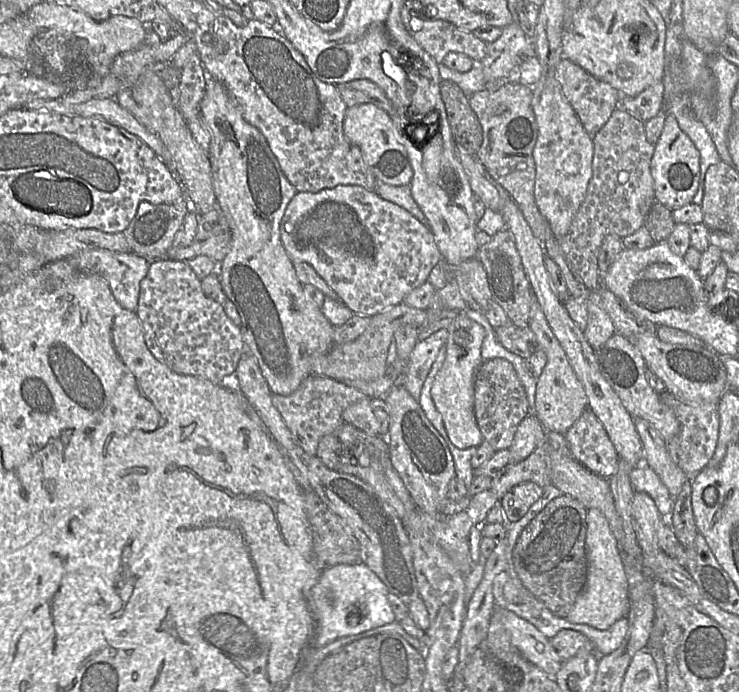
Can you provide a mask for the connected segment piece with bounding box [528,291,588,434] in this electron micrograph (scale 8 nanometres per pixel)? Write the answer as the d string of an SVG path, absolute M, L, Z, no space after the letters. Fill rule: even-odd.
M532 291L528 326L535 335L538 347L546 353L547 357L546 365L536 380L533 413L546 431L565 434L587 408L587 396Z

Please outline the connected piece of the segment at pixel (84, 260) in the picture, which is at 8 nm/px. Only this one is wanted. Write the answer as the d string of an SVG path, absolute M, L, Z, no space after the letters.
M87 249L64 258L79 273L100 275L108 284L118 303L125 309L135 312L138 306L140 283L147 275L150 261L134 252L115 252L107 249Z

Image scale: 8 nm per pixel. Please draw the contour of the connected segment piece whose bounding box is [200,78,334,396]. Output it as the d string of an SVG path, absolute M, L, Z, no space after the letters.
M213 78L207 81L200 113L211 136L208 154L217 207L225 216L232 234L230 251L218 264L215 273L219 276L225 296L240 315L240 331L244 344L255 357L271 392L287 396L311 376L314 362L334 346L333 326L304 294L303 285L298 280L293 262L281 241L282 218L298 191L284 175L263 134L245 121L237 101Z

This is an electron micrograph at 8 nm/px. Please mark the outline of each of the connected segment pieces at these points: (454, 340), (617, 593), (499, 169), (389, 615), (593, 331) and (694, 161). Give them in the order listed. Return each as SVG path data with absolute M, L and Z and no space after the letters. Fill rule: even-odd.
M461 313L452 321L447 328L447 331L448 338L445 345L446 357L442 367L435 376L430 395L436 409L442 416L449 441L459 449L478 447L484 439L474 414L474 381L477 369L483 362L481 347L485 337L485 330L480 324L470 319L465 313Z
M595 508L587 509L585 547L588 563L587 579L566 618L575 624L586 624L599 630L606 630L627 613L628 577L621 558L619 543L610 524L602 512Z
M506 82L495 91L483 90L469 96L469 105L482 129L482 144L475 154L493 181L509 194L530 226L536 239L543 243L553 237L547 220L541 215L534 198L535 163L532 156L538 129L531 107L533 87Z
M364 563L339 564L322 571L312 588L312 599L317 612L315 647L350 635L356 635L394 622L395 615L388 602L387 587Z
M591 291L587 302L588 321L584 336L589 345L596 351L615 334L613 322L604 309L599 291Z
M666 115L663 131L654 147L650 170L655 200L670 210L693 203L700 181L700 153L673 115Z

